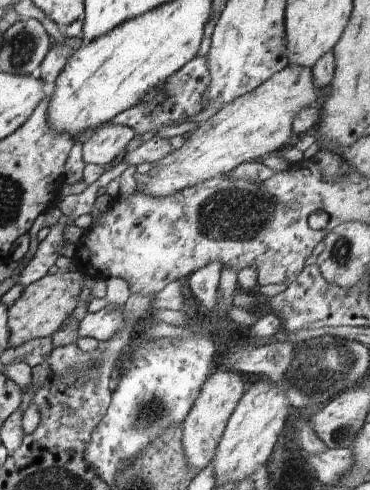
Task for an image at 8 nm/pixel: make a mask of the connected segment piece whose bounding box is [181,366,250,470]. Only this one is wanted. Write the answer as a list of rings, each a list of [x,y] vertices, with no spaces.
[[[217,366],[214,372],[208,375],[207,380],[202,383],[196,400],[182,422],[183,439],[181,441],[189,465],[202,470],[213,460],[230,415],[242,398],[249,379],[244,374]]]

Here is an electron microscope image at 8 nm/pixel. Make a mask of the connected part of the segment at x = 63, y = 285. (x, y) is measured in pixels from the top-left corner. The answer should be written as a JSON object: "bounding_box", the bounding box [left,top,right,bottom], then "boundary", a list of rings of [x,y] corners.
{"bounding_box":[7,268,83,347],"boundary":[[[79,268],[75,271],[58,270],[54,275],[43,276],[40,280],[26,285],[22,296],[7,310],[10,347],[20,346],[32,338],[52,337],[78,306],[83,276]]]}

